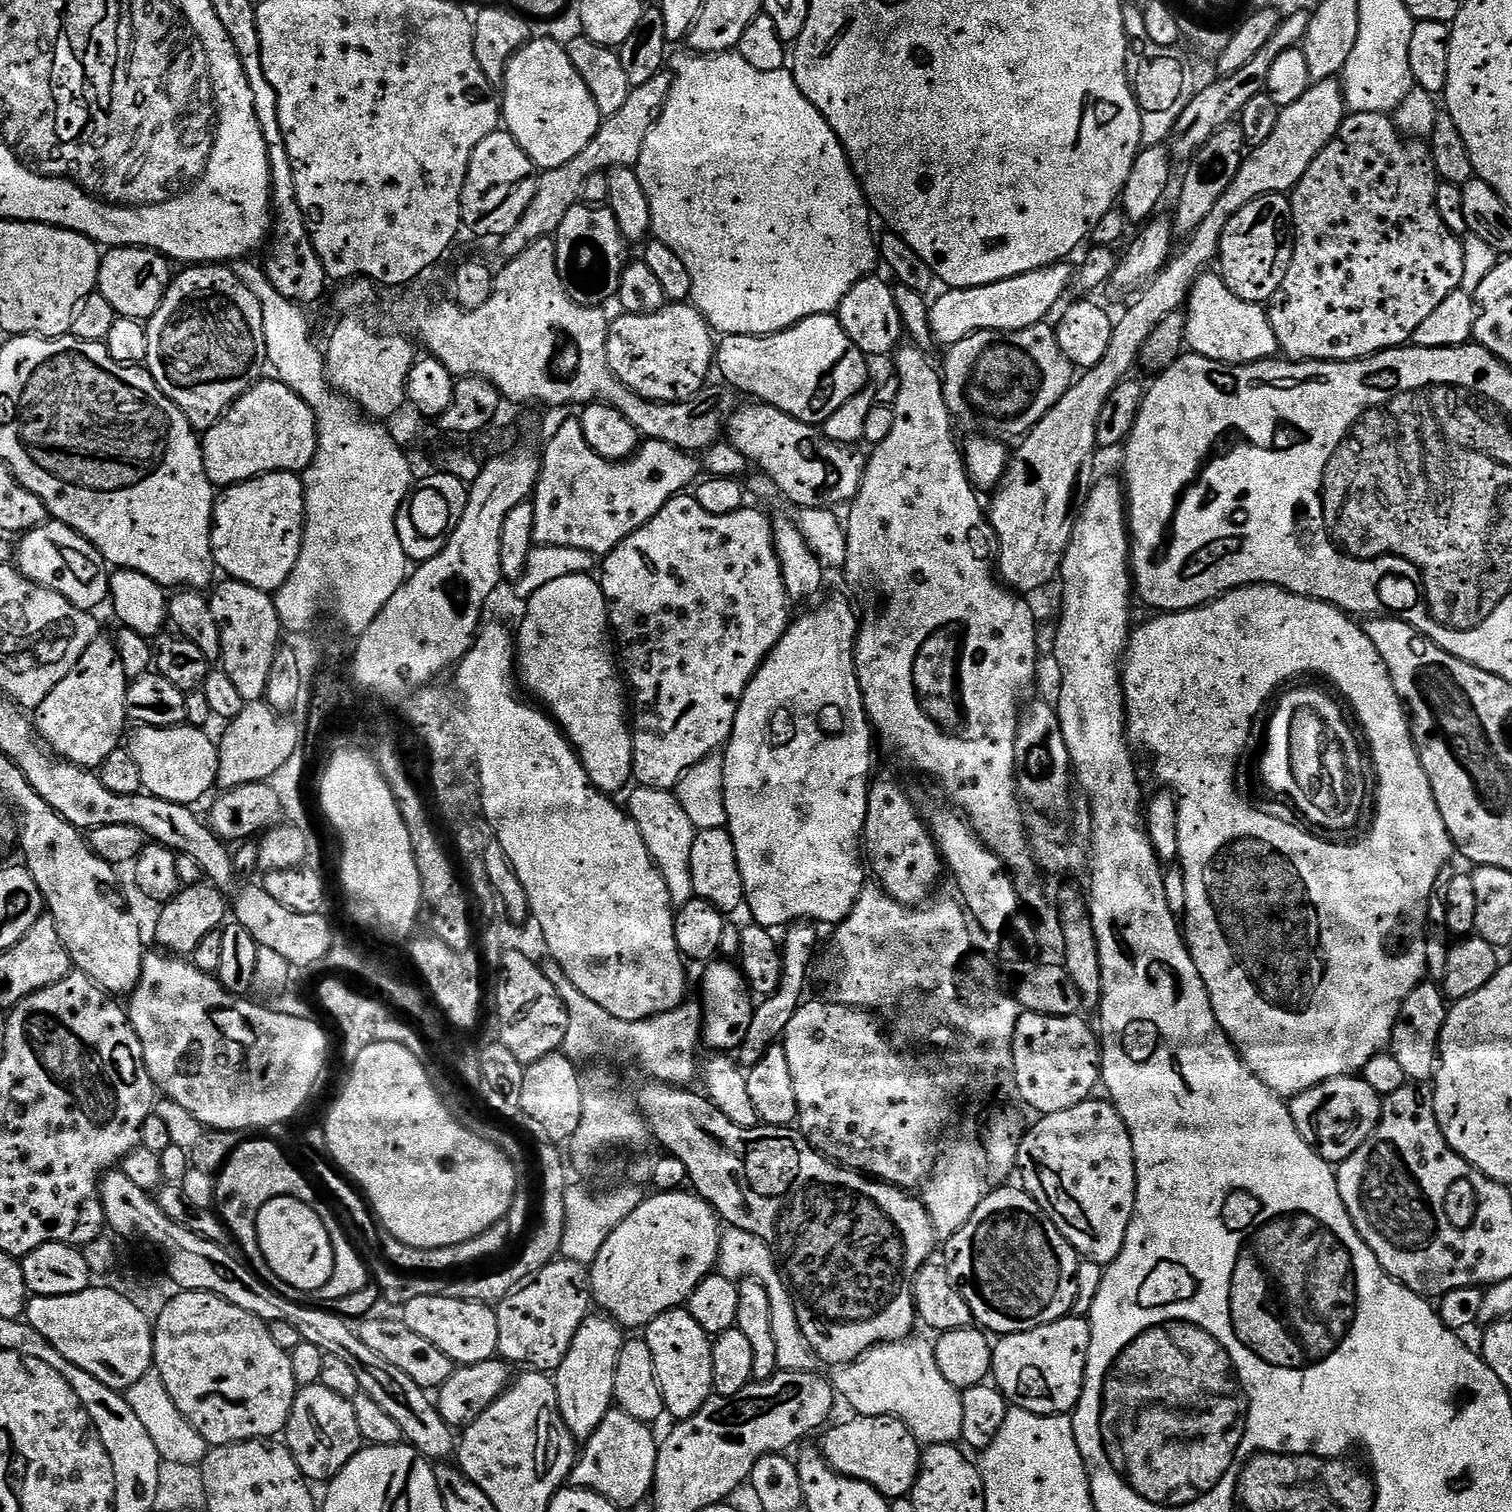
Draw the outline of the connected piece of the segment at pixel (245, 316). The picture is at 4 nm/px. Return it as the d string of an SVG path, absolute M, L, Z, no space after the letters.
M201 264L180 271L184 272L175 273L158 310L147 321L146 371L203 434L265 375L268 355L262 338L262 306L231 267Z

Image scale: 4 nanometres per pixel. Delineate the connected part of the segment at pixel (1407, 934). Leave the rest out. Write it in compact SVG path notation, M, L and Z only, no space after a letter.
M1248 584L1248 585L1246 585L1246 587L1244 587L1244 588L1235 588L1235 589L1234 589L1234 590L1233 590L1233 592L1225 592L1225 593L1224 593L1224 595L1223 595L1223 596L1217 596L1217 597L1216 597L1216 599L1215 599L1215 600L1212 600L1212 601L1211 601L1211 602L1209 602L1209 603L1208 603L1208 604L1206 604L1206 605L1204 605L1204 607L1203 607L1203 608L1191 608L1191 609L1190 609L1190 610L1186 610L1186 611L1185 611L1185 612L1166 612L1166 613L1163 613L1163 614L1156 614L1156 615L1153 615L1153 617L1154 617L1154 618L1153 618L1153 620L1148 620L1148 621L1146 621L1146 622L1145 622L1145 624L1144 624L1144 625L1142 625L1142 626L1141 626L1141 628L1140 628L1140 629L1138 629L1138 630L1137 630L1137 632L1136 632L1136 629L1135 629L1135 631L1133 631L1133 632L1132 632L1132 633L1131 633L1131 635L1129 635L1129 637L1128 637L1128 646L1127 646L1127 649L1126 649L1126 651L1125 651L1125 653L1124 653L1124 655L1123 655L1123 657L1122 657L1122 683L1123 683L1123 685L1124 685L1124 714L1125 714L1125 717L1126 717L1126 731L1127 731L1127 733L1128 733L1128 742L1129 742L1129 745L1131 745L1131 747L1132 747L1132 748L1133 748L1133 749L1136 749L1136 750L1139 750L1139 748L1145 748L1145 750L1146 750L1146 751L1148 751L1148 752L1149 752L1149 754L1150 754L1150 755L1152 755L1152 756L1153 756L1153 758L1154 758L1154 759L1156 759L1156 776L1157 776L1157 778L1158 778L1158 779L1160 779L1160 780L1161 780L1161 782L1162 782L1162 783L1164 783L1164 784L1161 784L1161 785L1164 785L1164 786L1167 786L1167 787L1168 787L1168 788L1169 788L1169 789L1171 789L1171 791L1173 791L1173 792L1175 792L1175 794L1176 794L1176 799L1177 799L1177 801L1178 801L1178 846L1179 846L1179 847L1180 847L1180 859L1179 859L1179 861L1178 861L1178 864L1179 864L1179 867L1181 867L1181 868L1183 868L1183 869L1184 869L1184 877L1185 877L1185 878L1186 878L1186 910L1185 910L1185 911L1184 911L1184 916L1185 916L1185 917L1186 917L1186 928L1187 928L1187 932L1186 932L1186 939L1187 939L1187 942L1188 942L1188 947L1189 947L1189 948L1191 948L1191 950L1192 950L1192 957L1193 957L1193 958L1194 958L1194 966L1198 966L1198 974L1202 974L1202 982L1206 982L1206 990L1207 990L1207 991L1208 991L1208 993L1209 993L1209 994L1210 994L1210 1006L1211 1006L1211 1007L1212 1007L1212 1009L1213 1009L1213 1010L1214 1010L1214 1018L1218 1018L1218 1022L1219 1022L1219 1023L1220 1023L1220 1025L1221 1025L1221 1026L1222 1026L1222 1030L1223 1030L1223 1031L1224 1031L1224 1032L1225 1032L1225 1034L1227 1034L1227 1036L1228 1036L1228 1039L1229 1039L1229 1040L1231 1040L1231 1042L1232 1042L1232 1045L1234 1045L1234 1046L1235 1046L1235 1048L1236 1048L1236 1050L1237 1050L1237 1052L1239 1052L1239 1053L1240 1053L1240 1056L1241 1056L1241 1058L1243 1058L1243 1059L1244 1059L1244 1065L1246 1065L1246 1067L1247 1067L1247 1068L1249 1068L1249 1069L1250 1069L1250 1071L1251 1071L1251 1072L1252 1072L1252 1073L1254 1073L1254 1074L1255 1074L1255 1075L1256 1075L1256 1076L1257 1076L1257 1078L1259 1078L1259 1079L1260 1079L1260 1081L1261 1081L1261 1082L1262 1082L1262 1083L1263 1083L1263 1084L1265 1084L1265 1085L1266 1085L1266 1086L1270 1086L1270 1090L1271 1090L1271 1091L1272 1091L1272 1092L1277 1092L1277 1093L1278 1093L1278 1095L1279 1095L1279 1096L1281 1096L1281 1098L1291 1098L1291 1097L1293 1097L1293 1096L1297 1096L1297 1095L1298 1095L1298 1094L1302 1094L1302 1093L1303 1093L1303 1092L1308 1092L1308 1091L1309 1091L1309 1090L1311 1090L1311 1089L1312 1089L1312 1088L1313 1088L1313 1087L1314 1087L1314 1086L1318 1086L1318 1085L1319 1085L1319 1084L1325 1084L1325 1083L1326 1083L1326 1081L1327 1081L1327 1080L1329 1080L1329 1079L1330 1079L1330 1078L1334 1078L1334 1077L1335 1077L1335 1076L1355 1076L1355 1075L1357 1075L1357 1074L1360 1074L1360 1073L1363 1073L1363 1071L1364 1071L1364 1067L1365 1067L1365 1066L1366 1066L1366 1062L1370 1062L1370 1058L1374 1058L1374 1054L1378 1054L1378 1053L1379 1053L1379 1052L1382 1052L1382 1051L1385 1051L1385 1049L1387 1049L1387 1048L1388 1048L1388 1047L1389 1047L1389 1045L1391 1045L1391 1042L1392 1042L1392 1031L1393 1031L1393 1030L1394 1030L1394 1026L1395 1026L1395 1025L1396 1025L1396 1019L1397 1019L1397 1018L1398 1018L1398 1014L1399 1014L1399 1013L1400 1013L1400 1011L1401 1011L1401 1010L1402 1010L1402 1002L1406 1002L1406 998L1407 998L1407 997L1408 997L1408 995L1409 995L1409 994L1410 994L1410 990L1414 990L1414 989L1415 989L1415 988L1416 988L1416 987L1418 987L1418 986L1419 986L1419 985L1420 985L1420 984L1423 984L1423 983L1425 983L1425 980L1426 980L1426 973L1427 973L1427 971L1428 971L1428 966L1427 966L1427 944L1428 944L1428 942L1427 942L1427 939L1426 939L1426 917L1427 917L1427 915L1428 915L1428 902L1429 902L1429 900L1430 900L1430 898L1431 898L1431 896L1432 896L1432 892L1433 892L1433 891L1434 891L1434 890L1435 890L1435 882L1437 882L1437 881L1438 881L1438 874L1439 874L1439 871L1440 871L1440 870L1442 870L1442 868L1443 868L1443 867L1446 867L1446 866L1448 866L1448 865L1449 865L1449 864L1450 864L1450 861L1451 861L1451 860L1452 860L1452 859L1450 859L1450 858L1451 858L1451 856L1454 856L1454 845L1453 845L1453 843L1452 843L1452 836L1451 836L1451 835L1450 835L1450 833L1449 833L1449 832L1448 832L1448 831L1447 831L1447 830L1446 830L1446 822L1442 822L1442 814L1441 814L1441 813L1440 813L1440 811L1439 811L1439 810L1438 810L1438 802L1434 802L1434 790L1430 790L1430 778L1426 778L1426 770L1425 770L1425 769L1424 769L1424 767L1423 767L1423 766L1422 766L1422 762L1421 762L1421 761L1420 761L1420 755L1419 755L1419 754L1418 754L1418 750L1417 750L1417 749L1416 749L1416 743L1415 743L1415 742L1414 742L1414 741L1412 741L1412 726L1411 726L1411 723L1410 723L1410 717L1409 717L1409 715L1408 715L1408 713L1407 713L1407 711L1406 711L1406 709L1405 709L1405 707L1404 707L1404 702L1403 702L1403 700L1401 700L1401 698L1400 698L1400 696L1399 696L1399 695L1398 695L1398 694L1397 694L1397 692L1396 692L1396 691L1395 691L1395 690L1394 690L1394 682L1393 682L1393 681L1392 681L1392 679L1391 679L1391 678L1390 678L1390 674L1389 674L1389 673L1388 673L1388 671L1387 671L1387 670L1386 670L1386 666L1385 666L1385 665L1384 665L1384 663L1383 663L1383 662L1382 662L1382 658L1381 658L1381 657L1380 657L1380 655L1379 655L1379 654L1378 654L1378 650L1374 650L1374 642L1370 642L1370 638L1369 638L1369 637L1368 637L1368 635L1366 635L1366 634L1365 634L1365 633L1364 633L1364 629L1363 629L1363 627L1361 627L1361 625L1360 625L1360 624L1359 624L1359 623L1357 623L1357 621L1356 621L1356 620L1355 620L1355 619L1353 619L1353 617L1351 617L1351 616L1349 616L1349 615L1348 615L1348 613L1346 613L1346 612L1341 612L1341 611L1340 611L1340 609L1338 609L1338 608L1335 608L1335 606L1334 606L1334 605L1333 605L1333 604L1327 604L1327 603L1326 603L1326 602L1322 602L1322 601L1321 601L1321 600L1311 600L1311 599L1310 599L1310 598L1306 598L1306 597L1305 597L1305 596L1295 596L1295 595L1294 595L1294 594L1293 594L1293 592L1287 592L1287 590L1286 590L1286 589L1285 589L1285 588L1279 588L1279 587L1278 587L1278 586L1274 586L1274 585L1273 585L1273 584Z

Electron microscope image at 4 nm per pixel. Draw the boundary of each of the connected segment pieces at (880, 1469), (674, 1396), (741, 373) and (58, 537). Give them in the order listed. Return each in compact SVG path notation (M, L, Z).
M853 1415L851 1419L846 1421L845 1424L838 1425L837 1428L829 1427L823 1433L823 1436L825 1435L824 1444L822 1443L824 1461L840 1475L848 1476L851 1480L861 1480L870 1486L874 1486L874 1490L878 1490L881 1494L887 1496L889 1501L907 1497L916 1484L916 1479L920 1473L922 1455L920 1441L914 1438L914 1434L901 1420L893 1416Z
M687 1307L672 1308L648 1323L646 1339L650 1354L654 1354L654 1370L660 1393L664 1399L664 1411L673 1421L679 1422L698 1414L698 1410L713 1396L712 1361L713 1337L709 1336L688 1313Z
M832 314L811 316L772 336L724 336L721 341L714 352L714 364L737 393L745 392L748 398L772 404L813 426L823 425L842 402L870 384L869 357L850 342Z
M49 519L23 533L19 540L14 552L14 564L27 580L33 580L38 586L62 594L62 598L66 598L83 612L92 612L103 600L105 603L109 599L109 565L89 540L70 526L61 524L59 520Z

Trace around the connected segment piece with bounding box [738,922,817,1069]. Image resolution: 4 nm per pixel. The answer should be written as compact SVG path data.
M797 922L787 925L780 949L782 982L778 986L778 990L774 990L774 994L763 997L753 1007L750 1030L746 1030L746 1038L740 1043L738 1049L739 1063L745 1069L754 1067L762 1058L762 1054L766 1054L766 1050L783 1037L786 1026L790 1026L790 1018L794 1018L794 1014L800 1009L801 1004L805 1003L804 987L808 984L808 967L811 966L812 955L816 952L816 928L817 925L812 922Z

